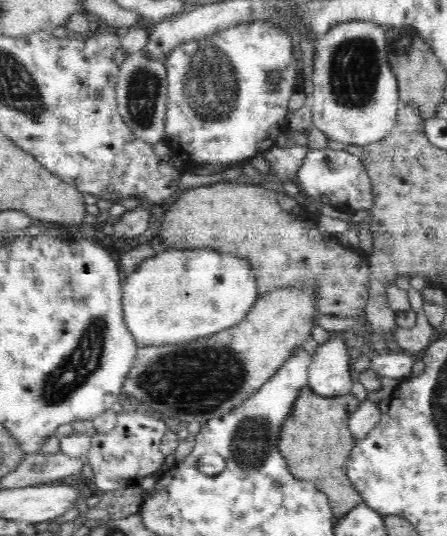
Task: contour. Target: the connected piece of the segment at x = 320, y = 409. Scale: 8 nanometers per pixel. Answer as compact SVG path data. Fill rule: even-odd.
M306 385L300 391L300 396L294 400L294 412L290 412L284 426L280 428L282 432L278 448L282 450L290 472L298 480L314 483L328 497L335 520L347 516L355 506L364 505L364 499L354 489L354 485L350 484L346 475L347 460L357 443L352 439L348 420L360 403L352 393L323 397L314 394L309 385Z

